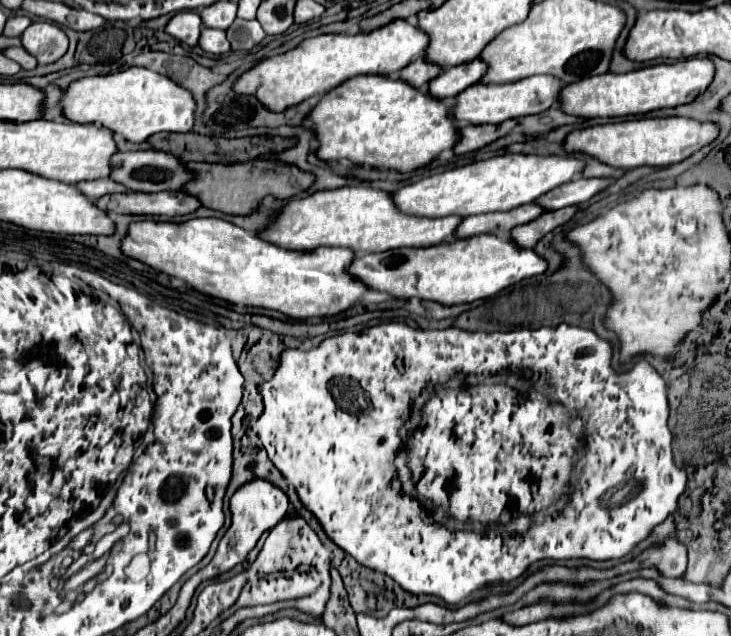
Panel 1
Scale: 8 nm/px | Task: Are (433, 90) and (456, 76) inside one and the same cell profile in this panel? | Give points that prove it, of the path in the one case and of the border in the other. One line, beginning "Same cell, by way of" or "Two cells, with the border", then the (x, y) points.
Same cell, by way of (444, 83)

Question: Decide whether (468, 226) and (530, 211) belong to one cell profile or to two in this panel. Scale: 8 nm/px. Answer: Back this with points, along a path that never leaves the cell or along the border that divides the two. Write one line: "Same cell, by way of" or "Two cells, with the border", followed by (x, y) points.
Same cell, by way of (499, 219)

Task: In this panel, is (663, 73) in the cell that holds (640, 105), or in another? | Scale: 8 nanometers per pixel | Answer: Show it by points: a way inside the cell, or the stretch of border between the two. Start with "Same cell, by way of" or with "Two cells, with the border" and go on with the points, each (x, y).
Same cell, by way of (651, 103)

